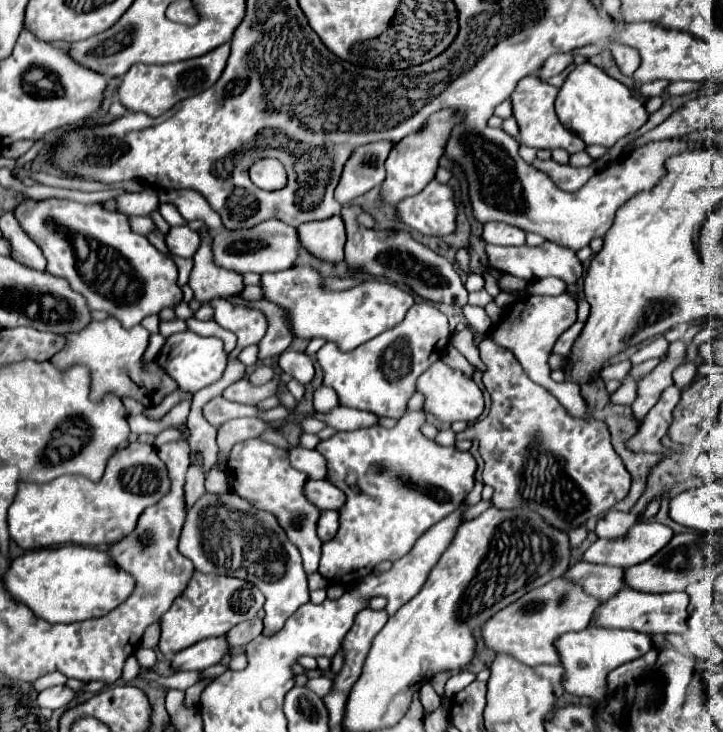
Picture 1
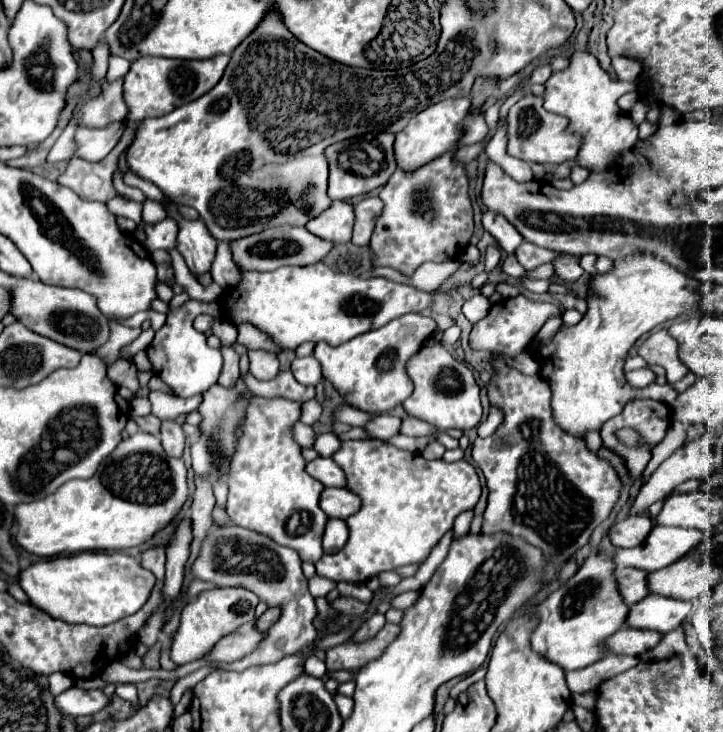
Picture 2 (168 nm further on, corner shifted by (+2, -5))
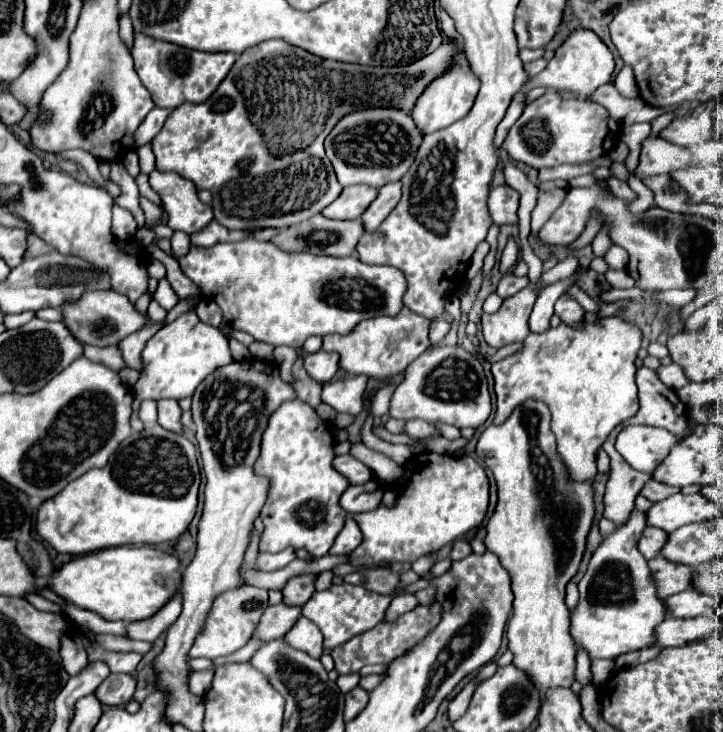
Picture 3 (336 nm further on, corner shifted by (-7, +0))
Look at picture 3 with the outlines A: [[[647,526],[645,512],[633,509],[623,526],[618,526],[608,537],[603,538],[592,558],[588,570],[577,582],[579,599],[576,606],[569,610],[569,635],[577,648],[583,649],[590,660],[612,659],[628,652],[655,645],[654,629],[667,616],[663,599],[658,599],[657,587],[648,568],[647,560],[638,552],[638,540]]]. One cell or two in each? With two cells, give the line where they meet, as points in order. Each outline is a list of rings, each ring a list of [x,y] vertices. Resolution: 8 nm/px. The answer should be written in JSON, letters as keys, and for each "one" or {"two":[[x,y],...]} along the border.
{"A":"one"}

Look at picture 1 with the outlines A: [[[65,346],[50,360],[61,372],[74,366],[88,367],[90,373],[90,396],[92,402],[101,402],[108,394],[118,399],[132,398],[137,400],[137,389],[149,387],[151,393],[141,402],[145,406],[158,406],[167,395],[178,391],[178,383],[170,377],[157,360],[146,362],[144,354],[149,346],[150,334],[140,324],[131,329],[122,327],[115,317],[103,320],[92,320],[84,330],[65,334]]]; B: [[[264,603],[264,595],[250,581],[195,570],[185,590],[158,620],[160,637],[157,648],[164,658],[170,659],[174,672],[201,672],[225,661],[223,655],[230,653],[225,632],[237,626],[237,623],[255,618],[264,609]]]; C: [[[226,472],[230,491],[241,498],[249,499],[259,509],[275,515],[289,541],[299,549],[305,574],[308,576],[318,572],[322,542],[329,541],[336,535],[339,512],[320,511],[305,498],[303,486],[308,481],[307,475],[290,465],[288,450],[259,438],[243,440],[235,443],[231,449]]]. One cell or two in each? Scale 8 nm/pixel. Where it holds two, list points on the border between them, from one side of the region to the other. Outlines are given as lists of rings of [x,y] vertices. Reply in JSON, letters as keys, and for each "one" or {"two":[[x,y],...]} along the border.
{"A":"one","B":{"two":[[224,636],[210,636],[198,640],[178,650],[170,658]]},"C":{"two":[[320,511],[315,523],[315,531],[321,542]]}}

